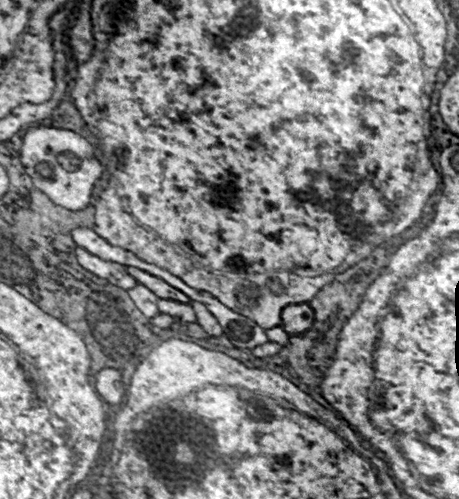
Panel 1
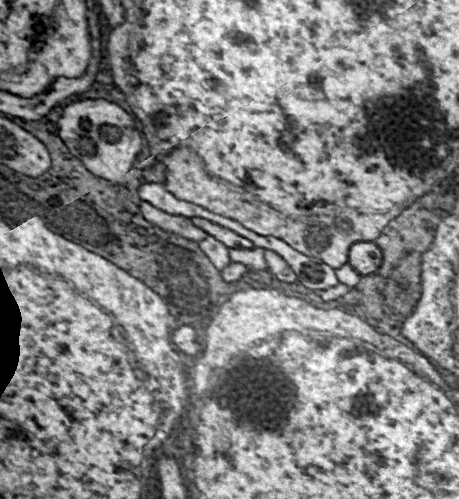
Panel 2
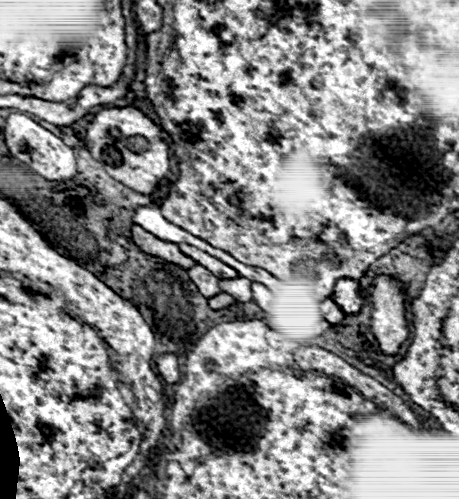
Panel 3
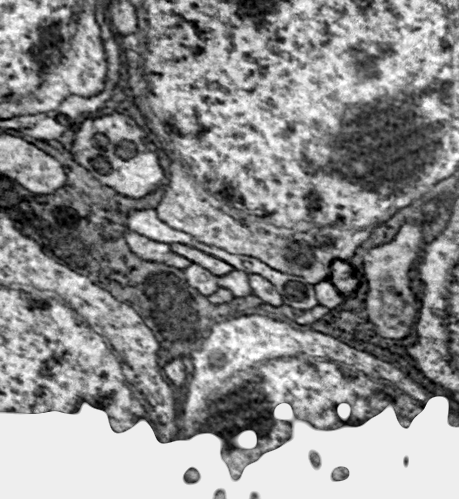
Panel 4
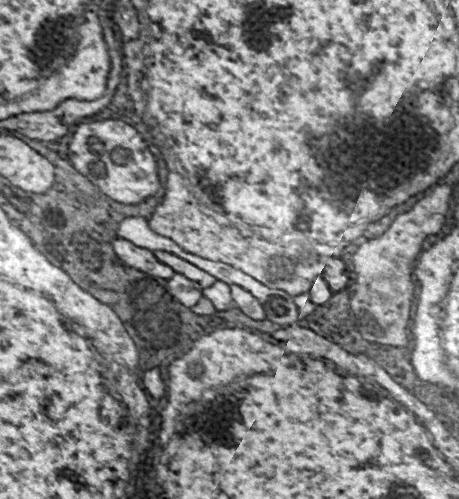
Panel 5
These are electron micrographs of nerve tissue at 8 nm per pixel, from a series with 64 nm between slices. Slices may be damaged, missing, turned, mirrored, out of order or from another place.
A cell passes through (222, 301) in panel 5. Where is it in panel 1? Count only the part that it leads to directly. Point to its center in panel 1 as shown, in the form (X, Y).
(183, 312)

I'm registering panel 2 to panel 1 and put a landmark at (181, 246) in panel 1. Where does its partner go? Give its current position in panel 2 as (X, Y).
(247, 193)

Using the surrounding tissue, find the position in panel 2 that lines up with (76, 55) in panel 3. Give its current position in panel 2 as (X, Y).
(47, 52)

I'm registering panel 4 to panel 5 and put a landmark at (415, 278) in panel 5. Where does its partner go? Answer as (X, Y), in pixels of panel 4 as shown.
(423, 277)

